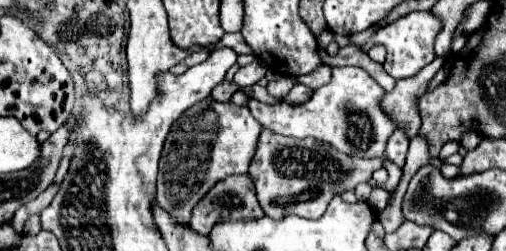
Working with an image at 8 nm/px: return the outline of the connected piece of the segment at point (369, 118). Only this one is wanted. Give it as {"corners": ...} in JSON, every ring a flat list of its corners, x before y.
{"corners":[[341,66,333,68,329,84,317,88,305,104,289,106,285,102,279,102,269,106,251,98,247,106,257,122,277,134,293,138,313,136,315,140,327,142,343,154,373,158,383,156,387,140,395,132,395,124,379,106,383,94,383,88,363,68]]}

